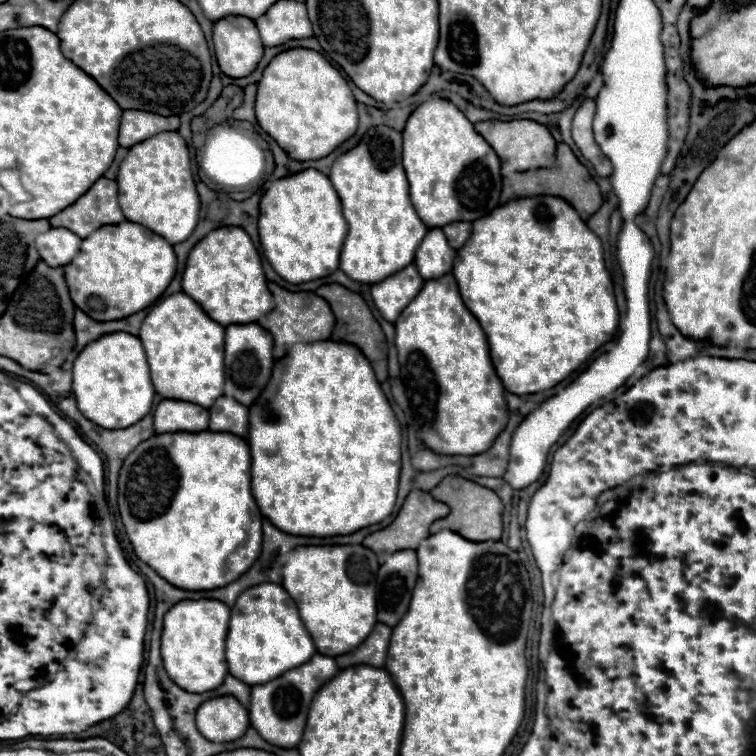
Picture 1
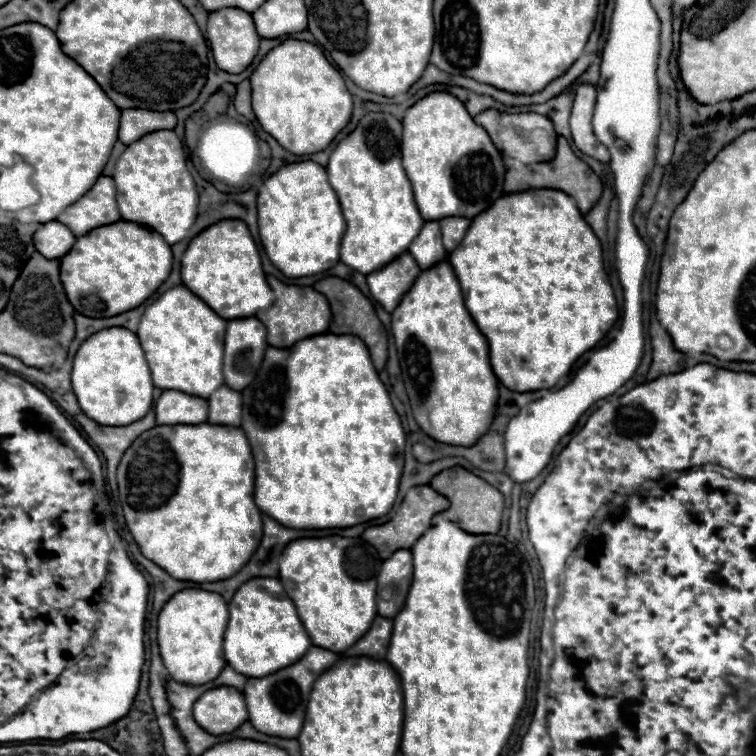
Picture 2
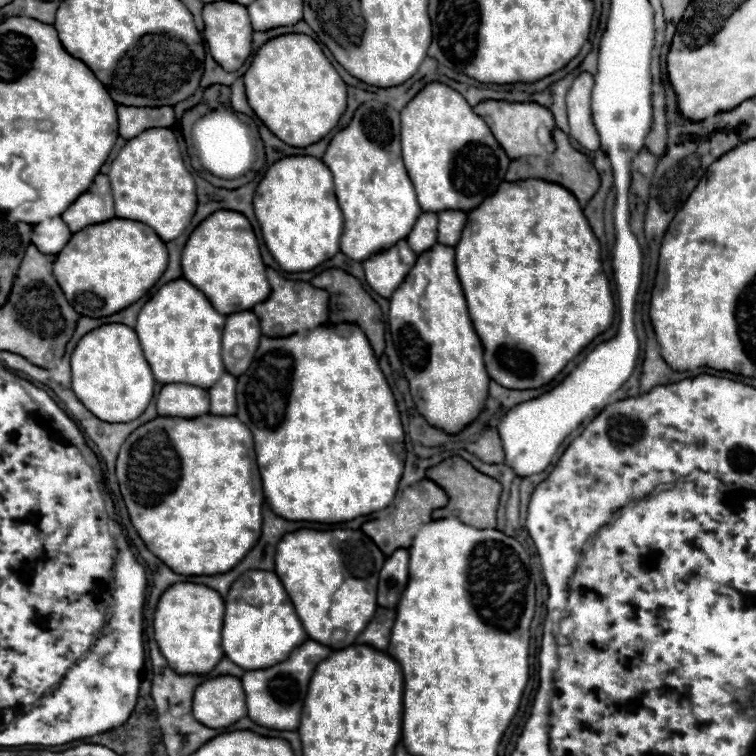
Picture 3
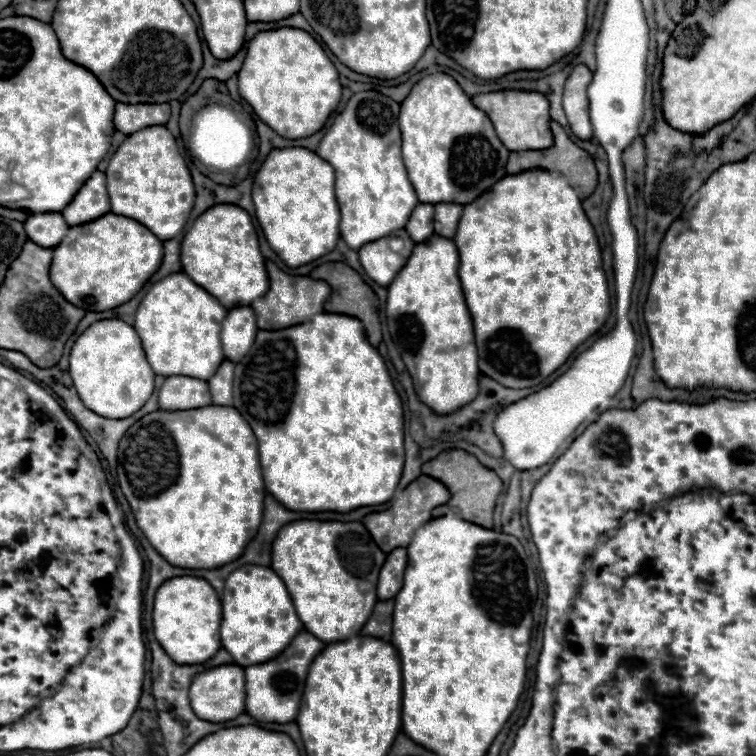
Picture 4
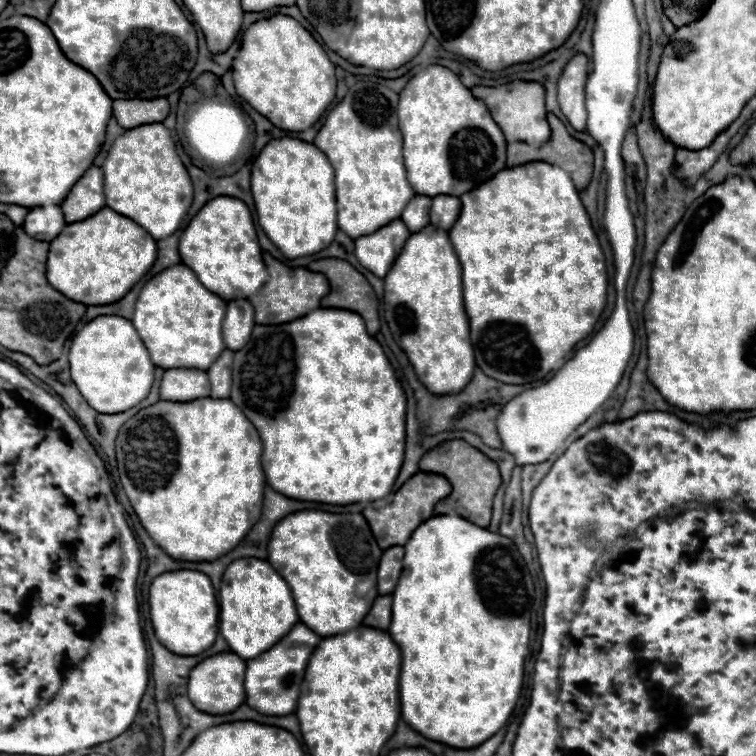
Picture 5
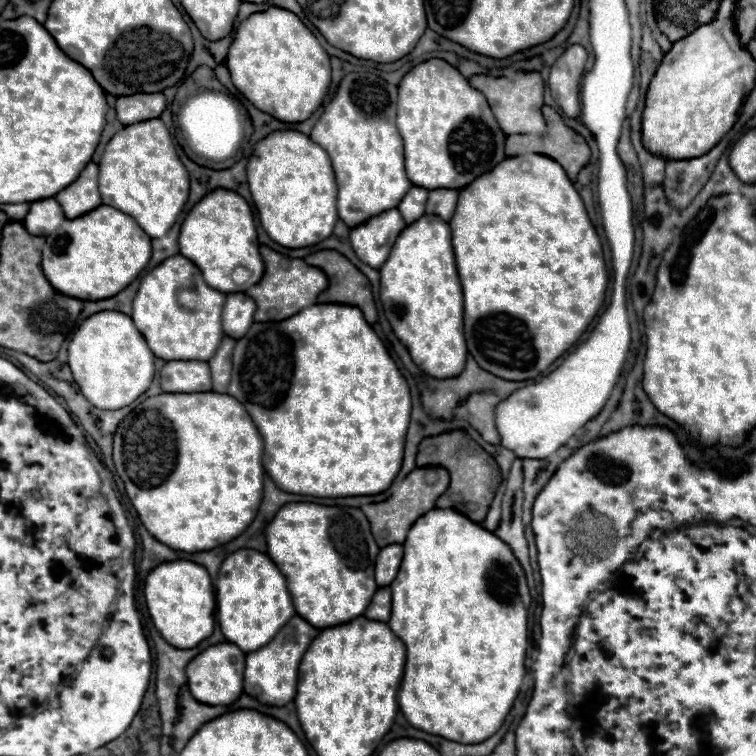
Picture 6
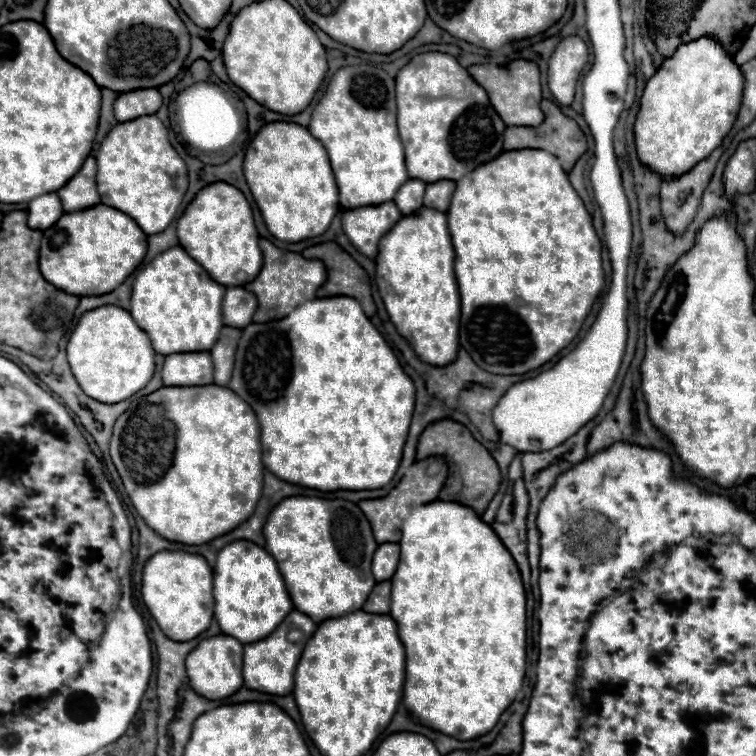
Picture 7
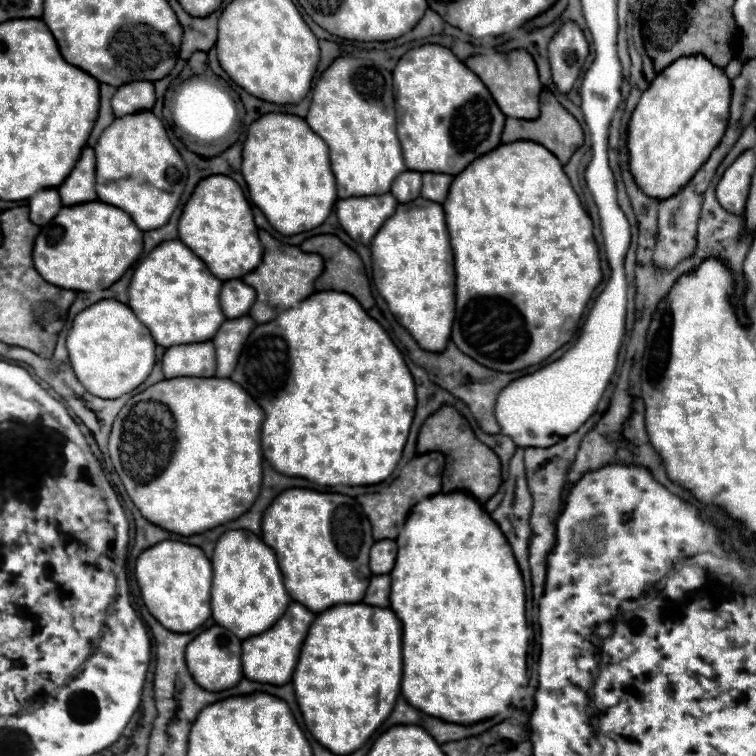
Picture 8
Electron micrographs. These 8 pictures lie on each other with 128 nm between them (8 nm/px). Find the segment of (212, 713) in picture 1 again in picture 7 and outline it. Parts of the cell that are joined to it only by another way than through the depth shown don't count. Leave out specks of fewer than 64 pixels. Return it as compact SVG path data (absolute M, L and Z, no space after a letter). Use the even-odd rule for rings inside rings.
M218 634L212 638L202 640L190 656L186 656L186 674L190 676L190 686L196 692L202 692L202 696L210 700L222 700L234 692L238 692L244 684L242 680L242 644L234 640L232 636Z

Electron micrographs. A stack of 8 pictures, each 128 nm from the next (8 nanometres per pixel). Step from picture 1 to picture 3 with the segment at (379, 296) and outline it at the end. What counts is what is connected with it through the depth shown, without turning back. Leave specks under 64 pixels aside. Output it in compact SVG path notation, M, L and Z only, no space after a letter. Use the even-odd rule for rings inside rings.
M398 240L392 248L378 252L362 262L366 272L366 282L384 298L388 298L398 284L402 284L406 272L414 266L416 252L406 240Z

